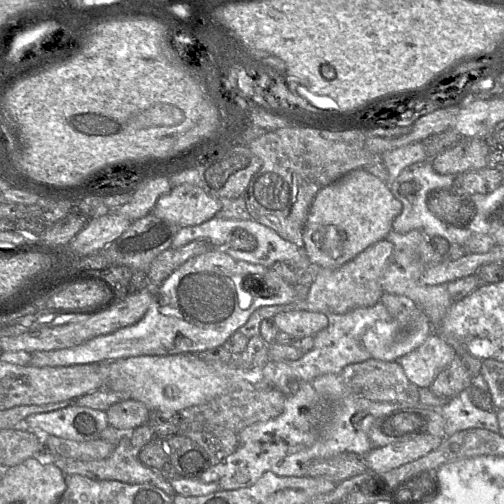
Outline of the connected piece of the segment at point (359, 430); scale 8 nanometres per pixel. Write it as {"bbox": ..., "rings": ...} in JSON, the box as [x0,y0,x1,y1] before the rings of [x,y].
{"bbox":[198,373,406,490],"rings":[[[342,373],[325,374],[308,382],[302,380],[299,390],[286,397],[284,409],[278,416],[245,427],[238,433],[236,450],[224,462],[210,466],[198,479],[204,483],[216,482],[221,490],[236,490],[254,485],[266,472],[280,477],[303,477],[303,465],[314,459],[344,452],[365,456],[374,449],[370,439],[374,422],[401,408],[406,407],[397,402],[371,401],[355,394],[346,386]]]}

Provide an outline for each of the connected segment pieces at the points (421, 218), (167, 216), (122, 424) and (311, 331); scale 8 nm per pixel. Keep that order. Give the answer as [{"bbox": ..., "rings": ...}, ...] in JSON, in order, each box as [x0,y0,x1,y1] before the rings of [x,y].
[{"bbox":[389,160,475,245],"rings":[[[430,160],[414,163],[406,167],[389,185],[392,195],[401,202],[401,213],[394,219],[392,230],[404,234],[411,230],[419,230],[428,238],[443,237],[451,245],[464,245],[475,232],[474,227],[455,227],[447,224],[431,213],[427,207],[428,193],[435,189],[451,189],[457,175],[442,175],[435,171]]]},{"bbox":[151,184,221,227],"rings":[[[182,184],[161,196],[151,213],[179,227],[186,227],[215,217],[220,209],[221,198],[208,195],[198,186]]]},{"bbox":[106,399,150,431],"rings":[[[128,399],[112,405],[106,415],[109,425],[119,430],[132,431],[148,421],[150,412],[142,402]]]},{"bbox":[273,308,328,338],"rings":[[[299,308],[280,312],[273,320],[280,331],[298,338],[314,336],[328,325],[328,317],[324,313]]]}]

